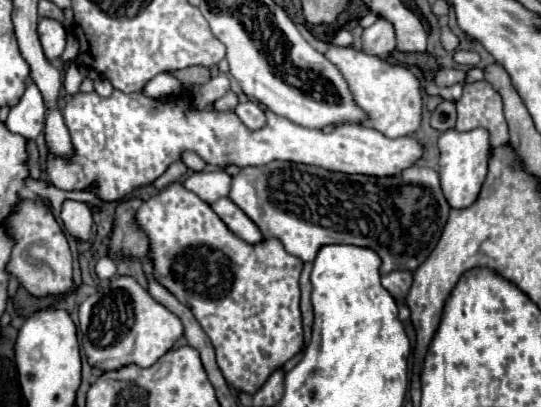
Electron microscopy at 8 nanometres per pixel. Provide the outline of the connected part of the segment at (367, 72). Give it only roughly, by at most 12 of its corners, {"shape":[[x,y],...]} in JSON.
{"shape":[[328,46],[360,126],[410,136],[422,116],[420,82],[406,66]]}

